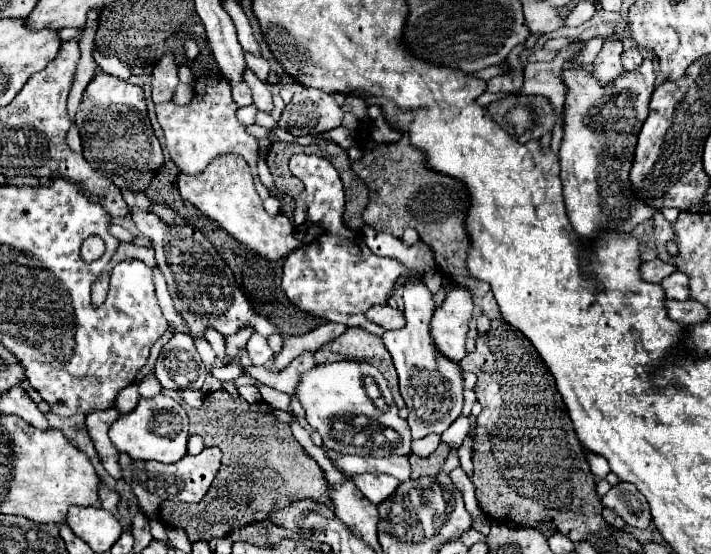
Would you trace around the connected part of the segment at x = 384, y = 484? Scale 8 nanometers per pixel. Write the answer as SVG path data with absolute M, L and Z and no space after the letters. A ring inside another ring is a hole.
M361 474L361 476L355 476L353 482L363 492L363 496L373 504L381 504L399 486L397 478L393 478L393 476L377 476L377 474Z

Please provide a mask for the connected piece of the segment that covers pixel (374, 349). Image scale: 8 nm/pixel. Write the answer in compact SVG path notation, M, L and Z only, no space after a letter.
M347 328L347 332L343 332L339 338L335 338L333 342L327 342L325 346L321 346L321 350L315 352L317 364L329 364L329 362L337 362L343 358L363 360L363 362L377 366L389 382L397 408L405 406L399 394L399 388L397 388L397 372L395 372L391 354L387 352L379 336L373 336L361 328Z

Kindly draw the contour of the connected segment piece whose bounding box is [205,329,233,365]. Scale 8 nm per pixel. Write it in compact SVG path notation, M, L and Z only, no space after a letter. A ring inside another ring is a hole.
M208 329L205 334L205 339L210 343L217 357L225 362L225 365L230 365L233 362L228 361L227 358L225 358L225 338L222 334L214 329Z

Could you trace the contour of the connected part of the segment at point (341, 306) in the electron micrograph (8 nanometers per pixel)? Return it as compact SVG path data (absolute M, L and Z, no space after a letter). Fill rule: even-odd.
M295 154L289 168L305 186L305 192L295 196L295 216L311 218L323 228L323 232L311 244L295 248L285 258L281 288L287 298L291 302L301 302L301 310L307 312L339 310L345 314L357 314L375 304L387 304L389 292L397 280L407 278L407 268L393 258L375 256L365 246L361 232L345 228L341 220L345 210L345 192L333 164L321 156Z

